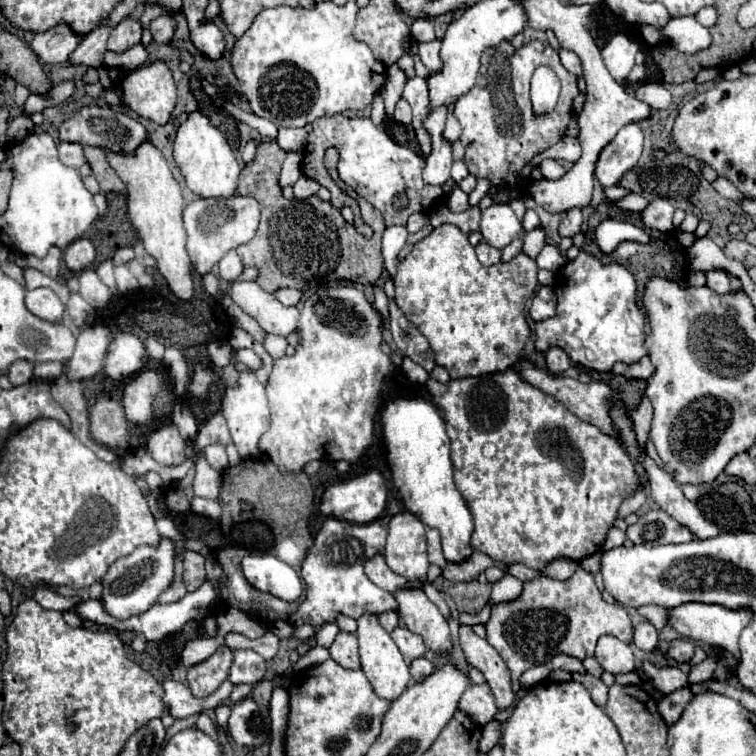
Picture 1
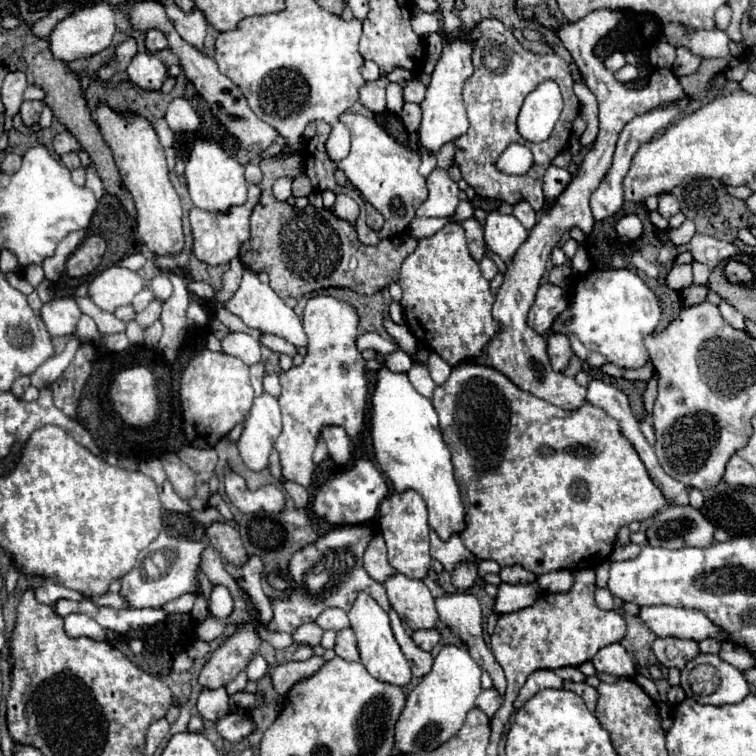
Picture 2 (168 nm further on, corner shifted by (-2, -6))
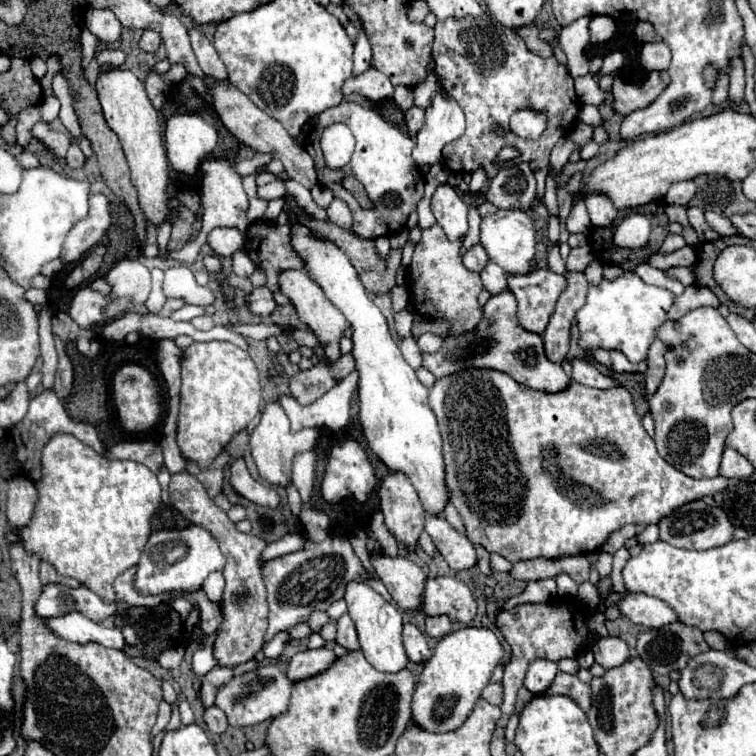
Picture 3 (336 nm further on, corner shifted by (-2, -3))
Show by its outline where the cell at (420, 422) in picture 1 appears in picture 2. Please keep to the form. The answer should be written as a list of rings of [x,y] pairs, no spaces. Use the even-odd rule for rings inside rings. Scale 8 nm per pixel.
[[[388,368],[376,372],[376,388],[370,402],[370,436],[382,472],[392,480],[398,492],[404,492],[404,488],[420,492],[428,508],[428,524],[442,540],[448,540],[452,532],[462,532],[464,506],[454,480],[450,450],[440,436],[432,402],[414,390],[406,372],[392,372]]]

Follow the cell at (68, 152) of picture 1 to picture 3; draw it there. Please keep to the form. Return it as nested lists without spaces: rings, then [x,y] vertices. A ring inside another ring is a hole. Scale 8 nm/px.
[[[72,143],[72,147],[68,149],[68,155],[66,155],[66,163],[68,163],[70,167],[78,169],[78,167],[84,167],[84,161],[86,161],[86,159],[84,159],[80,147],[78,147],[76,143]]]

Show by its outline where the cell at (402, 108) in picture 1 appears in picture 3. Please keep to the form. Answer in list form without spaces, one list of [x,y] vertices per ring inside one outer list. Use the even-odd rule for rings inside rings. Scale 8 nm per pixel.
[[[412,105],[412,107],[406,111],[406,125],[408,125],[408,129],[410,129],[410,135],[414,137],[414,135],[422,129],[422,125],[424,125],[424,109]]]

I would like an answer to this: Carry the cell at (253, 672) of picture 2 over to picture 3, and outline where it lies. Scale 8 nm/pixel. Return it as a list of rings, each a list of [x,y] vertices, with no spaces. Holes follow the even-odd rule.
[[[286,631],[274,635],[274,639],[272,639],[270,643],[266,643],[264,649],[262,649],[264,657],[268,657],[268,659],[276,659],[276,657],[282,653],[282,649],[284,649],[286,643],[288,643],[288,635],[286,635]]]

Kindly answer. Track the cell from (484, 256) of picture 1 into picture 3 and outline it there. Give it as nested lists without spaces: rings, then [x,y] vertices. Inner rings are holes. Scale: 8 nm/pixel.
[[[490,259],[488,265],[480,271],[480,279],[482,279],[484,287],[486,287],[492,295],[496,295],[496,293],[500,293],[500,291],[506,289],[506,273],[504,273],[504,269],[500,269],[492,259]]]

